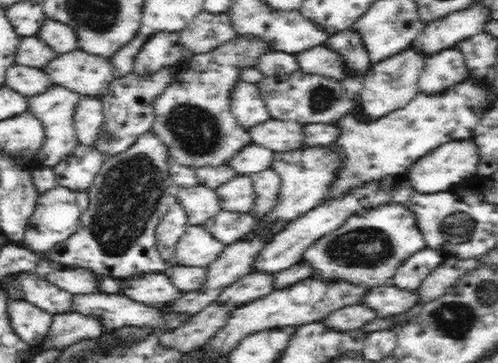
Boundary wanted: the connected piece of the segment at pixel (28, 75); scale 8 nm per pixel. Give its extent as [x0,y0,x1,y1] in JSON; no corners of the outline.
[4,64,54,97]

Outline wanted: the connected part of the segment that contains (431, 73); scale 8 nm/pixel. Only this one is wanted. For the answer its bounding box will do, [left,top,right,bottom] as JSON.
[419,46,468,93]

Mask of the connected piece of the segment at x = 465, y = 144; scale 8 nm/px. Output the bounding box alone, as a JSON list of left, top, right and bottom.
[407,137,481,193]

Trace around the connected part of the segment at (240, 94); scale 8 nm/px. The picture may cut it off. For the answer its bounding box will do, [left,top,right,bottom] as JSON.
[231,82,271,129]

